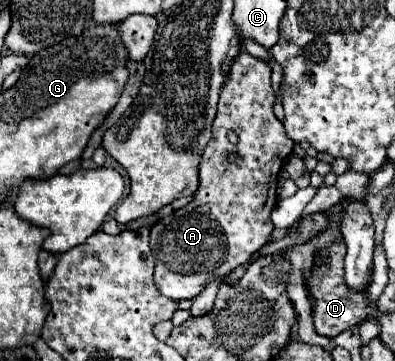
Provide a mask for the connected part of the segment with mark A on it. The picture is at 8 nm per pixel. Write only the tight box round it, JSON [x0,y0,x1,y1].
[151,51,295,299]

